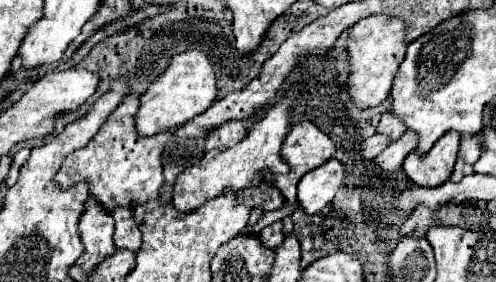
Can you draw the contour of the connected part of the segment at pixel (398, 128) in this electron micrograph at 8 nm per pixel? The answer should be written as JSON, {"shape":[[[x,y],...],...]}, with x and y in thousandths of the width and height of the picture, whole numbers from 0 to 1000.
{"shape":[[[778,394],[762,436],[762,457],[758,457],[766,479],[778,479],[790,500],[802,500],[802,486],[819,465],[815,450],[815,429],[806,415],[794,415],[786,394]]]}

